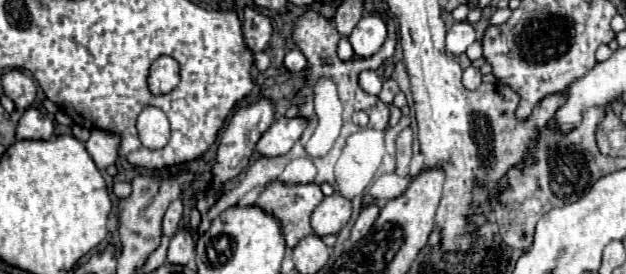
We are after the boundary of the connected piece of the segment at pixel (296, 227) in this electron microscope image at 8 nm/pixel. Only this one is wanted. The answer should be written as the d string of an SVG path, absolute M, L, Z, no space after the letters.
M273 181L267 191L255 201L267 213L275 213L283 225L283 235L287 247L295 247L303 237L311 235L309 215L323 201L323 193L315 183L299 183L299 185L285 185L281 181Z

